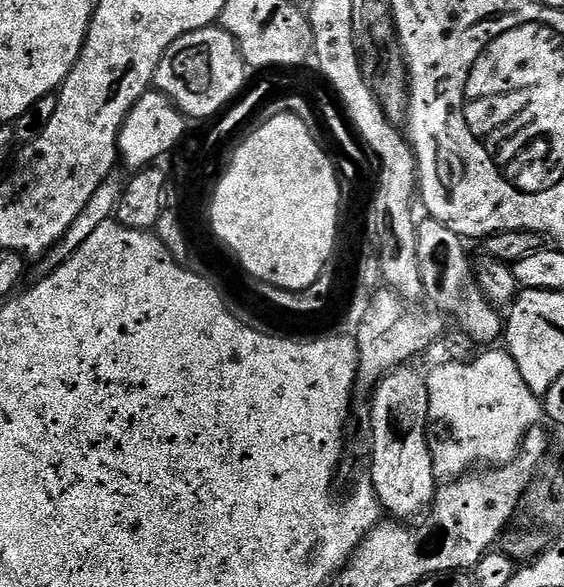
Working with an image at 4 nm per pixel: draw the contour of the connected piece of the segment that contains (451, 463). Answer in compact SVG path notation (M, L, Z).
M496 349L485 350L479 355L473 364L458 364L451 361L445 361L441 367L436 367L432 372L427 372L426 380L428 382L429 391L429 417L433 424L441 423L448 431L440 431L436 437L431 440L431 450L433 459L433 473L444 481L461 478L465 473L471 472L475 463L484 463L480 465L503 465L508 463L520 452L520 446L524 443L526 433L530 428L537 426L542 419L542 403L541 400L530 389L530 385L526 385L526 381L522 381L522 373L518 373L518 365L514 365L514 357L510 357L507 350L492 351Z

